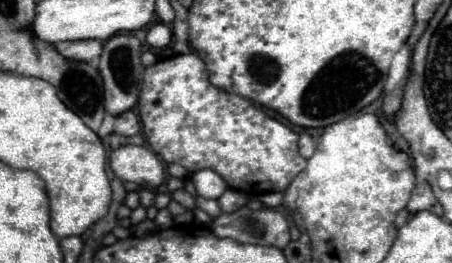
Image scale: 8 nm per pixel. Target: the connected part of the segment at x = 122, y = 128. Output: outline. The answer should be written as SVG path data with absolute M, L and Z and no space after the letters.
M132 110L118 114L116 116L116 124L114 124L114 132L116 134L124 134L124 136L138 134L140 132L140 120L138 120L138 116Z

